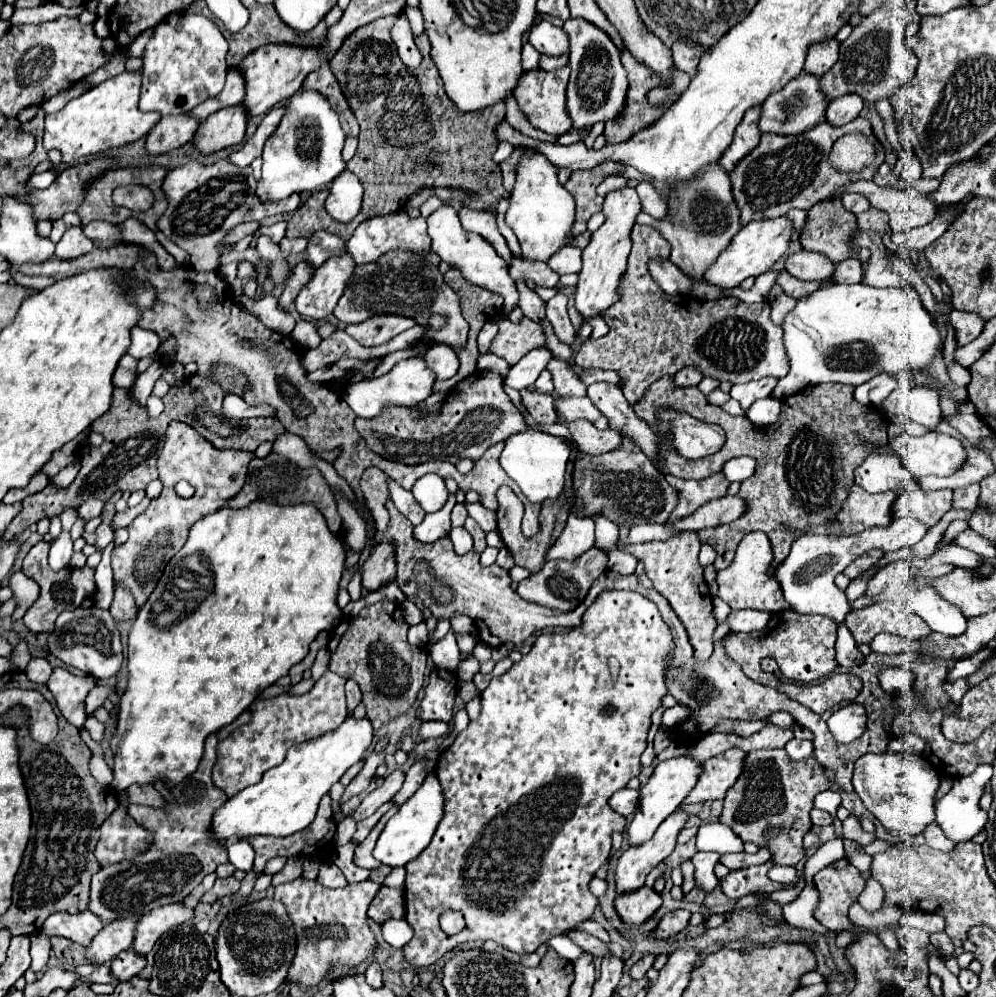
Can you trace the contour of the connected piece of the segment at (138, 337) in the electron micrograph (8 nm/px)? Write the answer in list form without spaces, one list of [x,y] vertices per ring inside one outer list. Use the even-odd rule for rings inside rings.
[[[141,327],[131,329],[131,345],[127,349],[131,357],[143,359],[147,355],[153,355],[157,349],[159,349],[159,337],[153,331],[147,331]]]

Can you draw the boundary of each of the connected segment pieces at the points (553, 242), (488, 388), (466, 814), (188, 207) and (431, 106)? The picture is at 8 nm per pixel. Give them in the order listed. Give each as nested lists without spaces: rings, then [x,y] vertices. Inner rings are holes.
[[[527,147],[525,155],[517,163],[517,181],[511,191],[511,205],[507,209],[505,221],[517,235],[521,243],[523,257],[529,261],[549,261],[549,257],[565,247],[567,243],[585,249],[591,232],[585,231],[579,237],[569,237],[575,217],[575,201],[569,191],[557,181],[557,167],[547,161],[535,147]]]
[[[477,369],[471,377],[463,379],[449,391],[439,415],[421,417],[417,411],[387,407],[377,417],[357,419],[355,427],[367,447],[377,455],[405,465],[419,465],[429,459],[457,463],[457,459],[467,457],[477,461],[491,445],[524,431],[526,424],[523,415],[511,405],[503,389],[501,375]]]
[[[607,591],[607,593],[601,593],[599,599],[589,607],[589,615],[585,617],[583,625],[579,625],[579,629],[575,627],[575,629],[565,631],[565,633],[543,633],[543,635],[539,635],[529,655],[525,655],[519,663],[515,663],[505,675],[495,677],[495,679],[489,683],[489,687],[487,687],[485,691],[481,691],[481,713],[479,713],[479,717],[477,717],[475,721],[471,721],[469,727],[455,737],[453,745],[451,745],[449,749],[445,749],[443,755],[439,755],[437,765],[435,765],[435,771],[433,771],[435,777],[437,777],[439,783],[441,783],[443,799],[445,799],[445,805],[447,805],[447,807],[445,807],[445,813],[443,813],[443,819],[441,819],[441,823],[439,823],[439,827],[437,827],[431,843],[427,845],[427,849],[419,855],[419,859],[407,863],[407,867],[405,867],[405,869],[407,869],[407,881],[405,881],[405,919],[407,919],[407,923],[409,923],[409,925],[413,927],[413,931],[415,931],[415,937],[405,945],[405,959],[407,959],[411,965],[415,965],[415,967],[429,967],[429,965],[433,965],[435,961],[439,961],[445,953],[453,951],[453,949],[455,949],[457,945],[461,945],[461,943],[487,941],[487,939],[493,939],[495,943],[499,943],[499,945],[503,945],[503,947],[507,947],[509,951],[515,951],[515,953],[533,953],[533,951],[535,951],[539,945],[543,945],[547,939],[551,939],[551,937],[555,937],[555,935],[561,935],[563,931],[569,931],[569,929],[573,929],[575,925],[579,925],[581,921],[585,921],[585,919],[591,917],[593,909],[597,907],[597,897],[589,891],[589,881],[593,879],[595,871],[597,871],[597,869],[607,861],[607,857],[609,857],[609,851],[611,851],[611,833],[613,833],[613,831],[623,833],[623,827],[625,827],[625,817],[621,817],[619,813],[611,811],[611,807],[609,807],[607,801],[609,801],[609,797],[611,797],[613,793],[617,793],[619,789],[623,789],[631,777],[637,777],[639,771],[641,771],[639,757],[641,757],[641,753],[645,751],[645,745],[647,745],[647,731],[649,731],[649,727],[651,727],[651,713],[661,705],[661,697],[667,693],[667,687],[665,687],[665,661],[667,661],[667,657],[671,657],[671,651],[673,651],[673,639],[671,639],[669,627],[663,623],[657,607],[655,607],[649,599],[645,599],[643,595],[639,595],[639,593],[635,593],[635,591]],[[445,909],[455,909],[455,911],[461,911],[461,913],[463,913],[467,925],[465,925],[465,929],[463,929],[459,935],[451,935],[451,937],[449,937],[449,935],[445,935],[445,933],[441,931],[441,927],[439,927],[439,915],[441,915]]]
[[[227,159],[211,167],[189,161],[187,165],[169,171],[163,179],[161,189],[167,199],[167,209],[157,219],[157,227],[165,237],[189,253],[195,271],[215,269],[219,241],[231,227],[243,223],[243,215],[247,215],[247,221],[261,221],[277,213],[291,213],[299,207],[299,195],[291,195],[291,199],[283,199],[283,203],[271,203],[271,207],[255,207],[255,195],[251,191],[255,183],[251,167],[239,169]]]
[[[387,15],[369,25],[355,29],[341,45],[341,49],[331,59],[331,69],[343,89],[343,95],[361,125],[359,133],[359,147],[355,157],[349,161],[349,171],[355,173],[361,185],[421,185],[421,187],[451,187],[463,193],[475,195],[477,199],[463,199],[461,203],[469,209],[477,211],[491,211],[495,213],[497,203],[505,199],[509,193],[501,185],[501,171],[499,165],[493,161],[493,153],[497,149],[495,127],[505,119],[505,105],[499,103],[489,107],[487,111],[477,113],[461,113],[445,95],[443,83],[435,65],[429,57],[429,43],[425,33],[415,39],[417,49],[423,55],[423,61],[417,69],[409,69],[401,63],[397,49],[391,41],[391,27],[395,17]],[[419,165],[435,165],[435,175],[409,175],[417,171]]]

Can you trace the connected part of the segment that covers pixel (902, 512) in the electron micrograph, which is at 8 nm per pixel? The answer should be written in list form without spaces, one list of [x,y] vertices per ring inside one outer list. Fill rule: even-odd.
[[[951,489],[941,491],[907,491],[899,495],[893,505],[893,517],[913,517],[927,527],[937,525],[937,521],[951,509]]]

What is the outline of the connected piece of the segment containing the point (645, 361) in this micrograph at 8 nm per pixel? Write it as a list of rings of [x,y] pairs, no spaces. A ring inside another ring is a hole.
[[[633,225],[631,241],[633,241],[633,249],[629,255],[627,273],[623,275],[623,297],[619,297],[619,303],[615,303],[615,307],[609,307],[603,313],[603,319],[609,325],[609,335],[603,339],[587,341],[575,357],[575,365],[613,369],[619,375],[623,375],[627,383],[621,389],[631,405],[635,405],[645,395],[651,383],[655,383],[665,375],[675,375],[679,369],[687,365],[699,367],[707,377],[729,381],[729,383],[749,383],[753,379],[763,379],[763,377],[781,379],[787,375],[789,367],[787,367],[787,355],[783,351],[781,327],[771,321],[769,317],[771,307],[767,301],[753,303],[753,305],[747,305],[743,301],[733,301],[723,305],[721,301],[703,301],[689,293],[667,295],[659,291],[659,287],[655,287],[647,271],[647,263],[651,259],[669,259],[667,241],[651,225]]]

